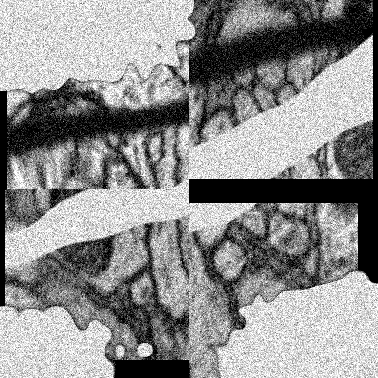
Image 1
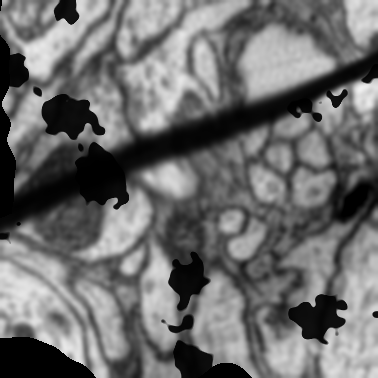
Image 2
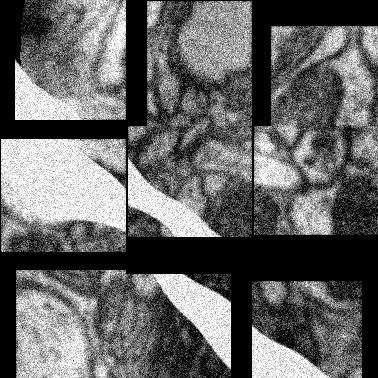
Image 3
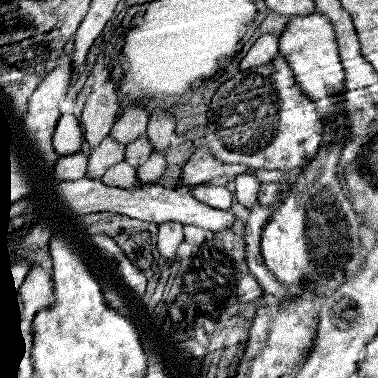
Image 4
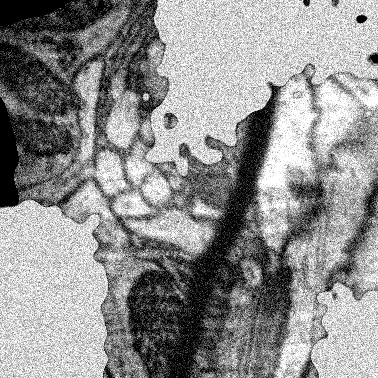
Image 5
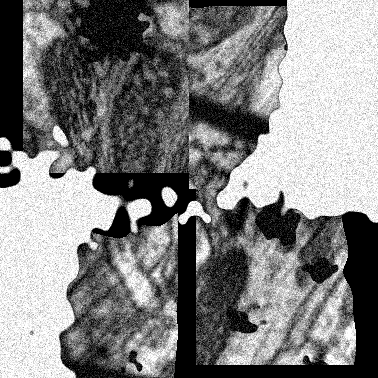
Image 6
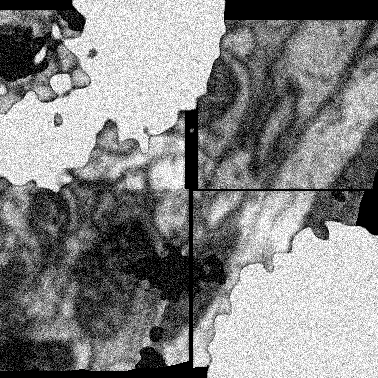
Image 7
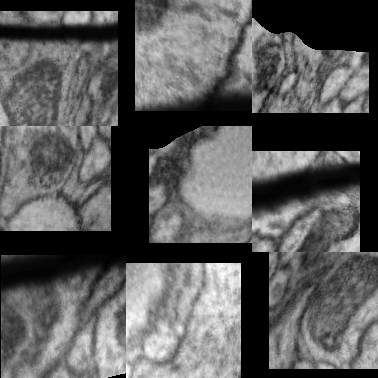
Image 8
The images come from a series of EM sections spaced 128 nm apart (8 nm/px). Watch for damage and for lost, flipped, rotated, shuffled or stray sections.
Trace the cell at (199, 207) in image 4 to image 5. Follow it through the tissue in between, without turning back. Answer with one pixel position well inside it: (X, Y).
(180, 230)

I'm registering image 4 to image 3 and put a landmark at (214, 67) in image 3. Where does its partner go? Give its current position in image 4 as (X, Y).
(158, 92)

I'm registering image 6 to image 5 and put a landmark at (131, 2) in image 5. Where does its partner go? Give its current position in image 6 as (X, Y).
(242, 30)

